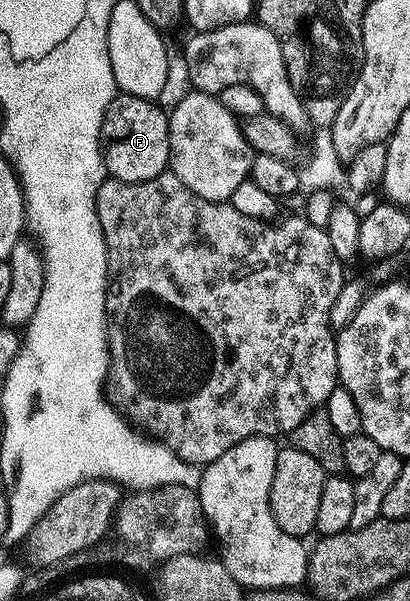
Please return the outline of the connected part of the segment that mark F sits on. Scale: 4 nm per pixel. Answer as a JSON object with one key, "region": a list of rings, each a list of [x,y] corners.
{"region":[[[123,92],[110,100],[104,113],[100,137],[107,173],[123,182],[141,182],[165,173],[168,157],[168,114],[151,98]]]}

